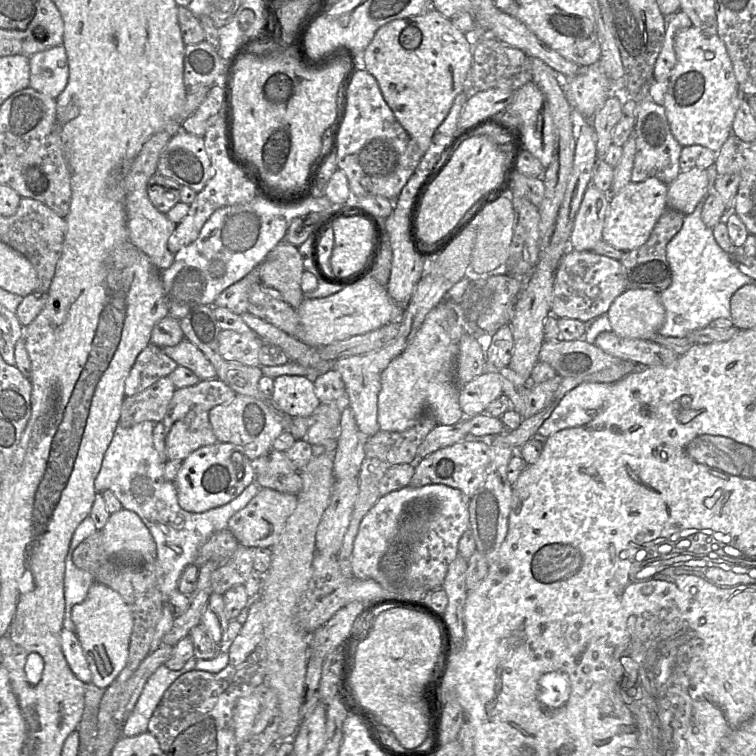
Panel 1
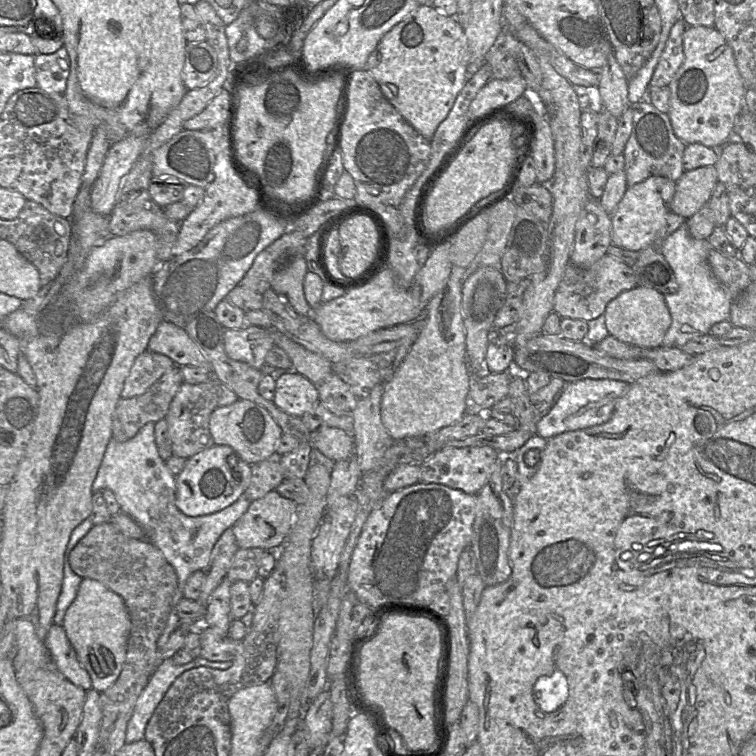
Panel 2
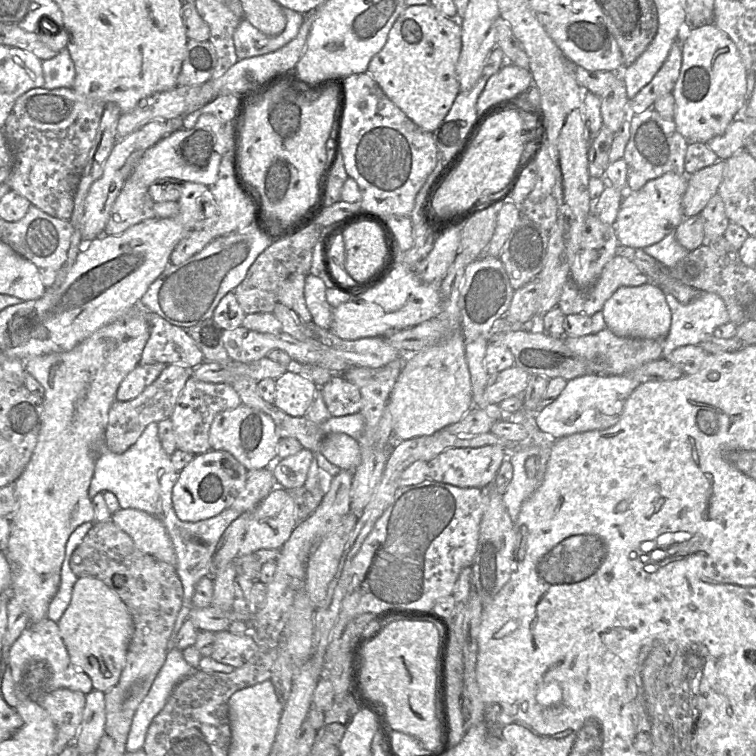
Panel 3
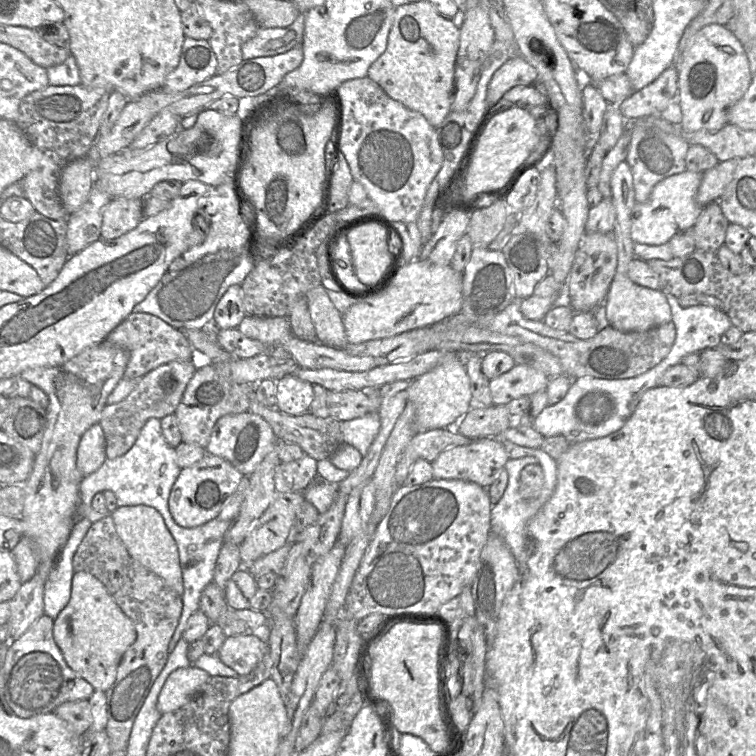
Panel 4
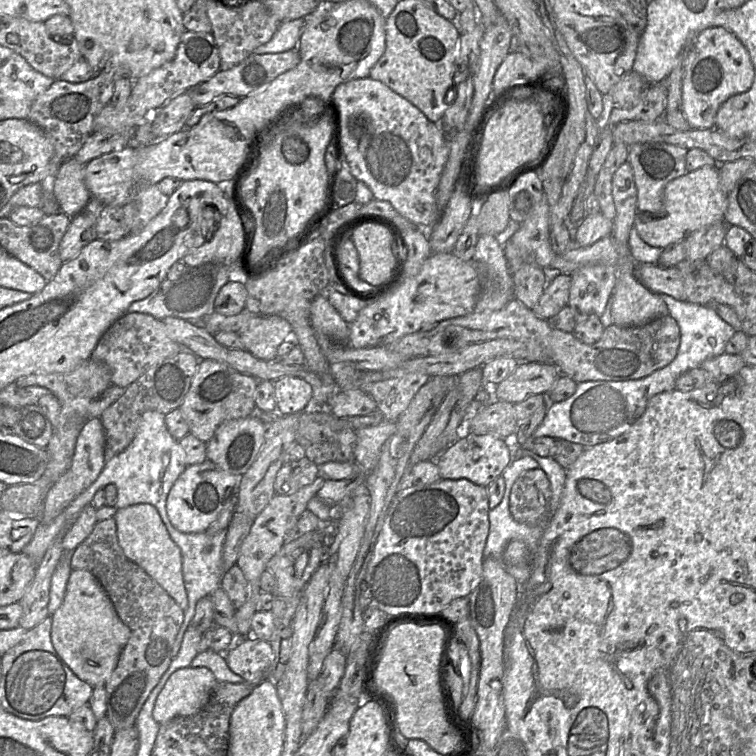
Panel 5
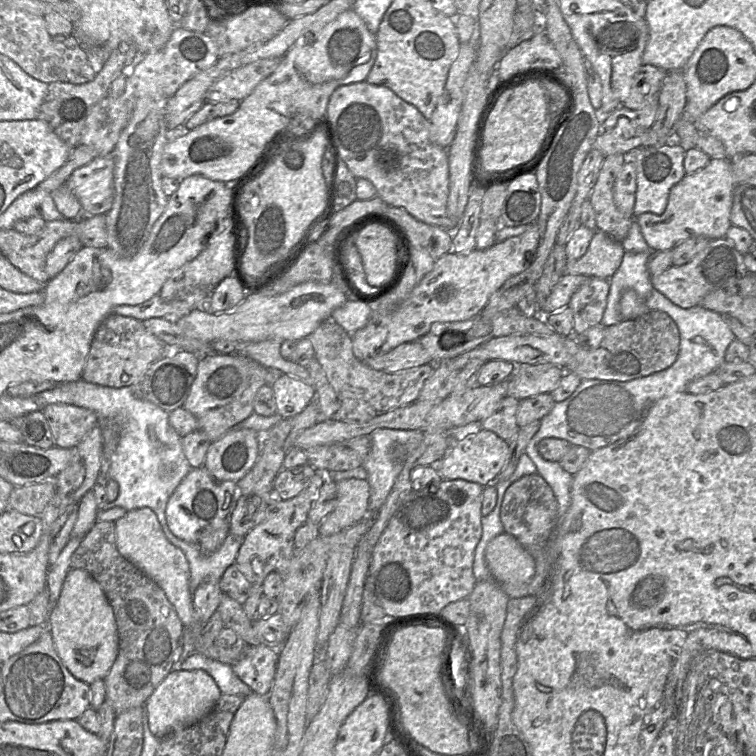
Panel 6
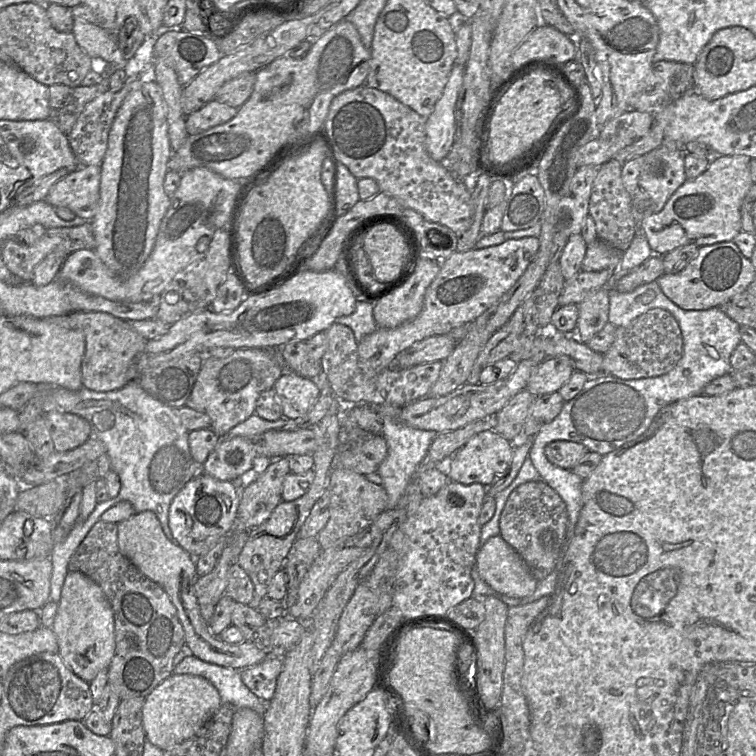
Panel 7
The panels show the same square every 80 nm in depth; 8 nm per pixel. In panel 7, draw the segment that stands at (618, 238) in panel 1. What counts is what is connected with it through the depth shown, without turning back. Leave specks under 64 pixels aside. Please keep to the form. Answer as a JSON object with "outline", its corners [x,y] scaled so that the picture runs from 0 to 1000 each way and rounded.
{"outline":[[[943,205],[935,224],[919,237],[909,237],[884,263],[872,282],[852,286],[847,303],[866,335],[878,339],[909,323],[923,327],[970,319],[980,303],[980,271],[999,241],[992,228],[993,209],[985,205]]]}

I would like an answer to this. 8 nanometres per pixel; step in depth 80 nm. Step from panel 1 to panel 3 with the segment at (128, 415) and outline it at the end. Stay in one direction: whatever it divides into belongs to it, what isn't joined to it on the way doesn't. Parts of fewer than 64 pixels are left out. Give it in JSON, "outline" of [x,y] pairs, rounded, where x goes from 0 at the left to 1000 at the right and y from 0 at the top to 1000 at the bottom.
{"outline":[[[225,481],[180,526],[171,530],[152,529],[144,542],[143,560],[139,567],[142,594],[152,601],[164,599],[183,582],[198,560],[209,560],[224,554],[246,504],[251,499],[253,487],[235,481]]]}

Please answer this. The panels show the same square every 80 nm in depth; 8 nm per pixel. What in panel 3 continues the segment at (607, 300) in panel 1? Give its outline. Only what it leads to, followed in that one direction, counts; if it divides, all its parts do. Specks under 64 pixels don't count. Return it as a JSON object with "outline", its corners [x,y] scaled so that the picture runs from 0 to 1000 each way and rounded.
{"outline":[[[813,337],[798,354],[791,369],[776,381],[766,381],[757,372],[747,374],[737,406],[747,418],[772,415],[783,419],[788,413],[796,411],[800,399],[823,378],[848,378],[858,374],[858,368],[845,354],[827,340]]]}

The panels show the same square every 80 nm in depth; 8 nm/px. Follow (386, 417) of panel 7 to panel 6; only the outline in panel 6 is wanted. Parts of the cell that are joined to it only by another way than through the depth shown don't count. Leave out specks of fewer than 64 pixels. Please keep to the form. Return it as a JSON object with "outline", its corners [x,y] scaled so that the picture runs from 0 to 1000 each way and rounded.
{"outline":[[[504,566],[496,569],[491,575],[491,593],[478,618],[459,623],[435,623],[440,636],[447,638],[454,634],[474,632],[485,634],[491,646],[488,661],[488,677],[497,679],[508,667],[512,656],[520,646],[524,634],[533,620],[533,612],[521,604],[520,591],[524,589],[534,589],[540,599],[548,597],[558,585],[561,571],[556,569],[530,569]]]}

